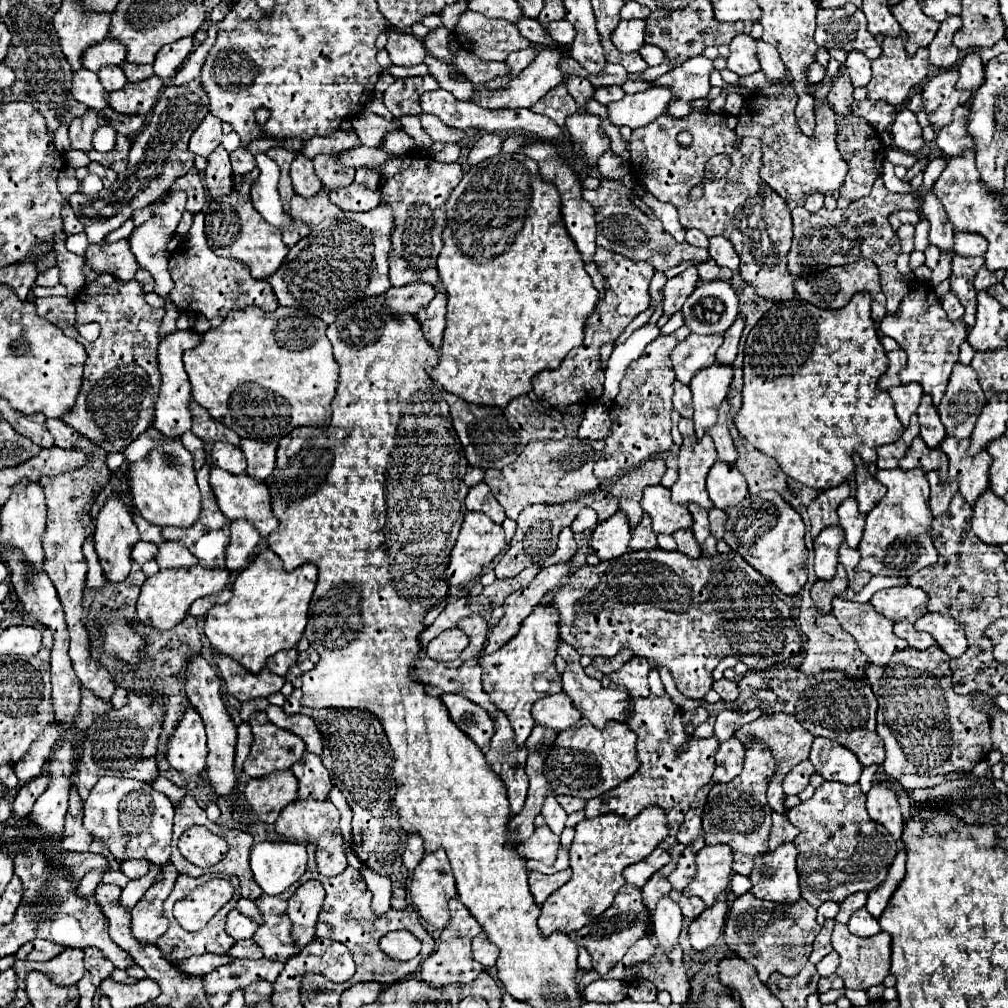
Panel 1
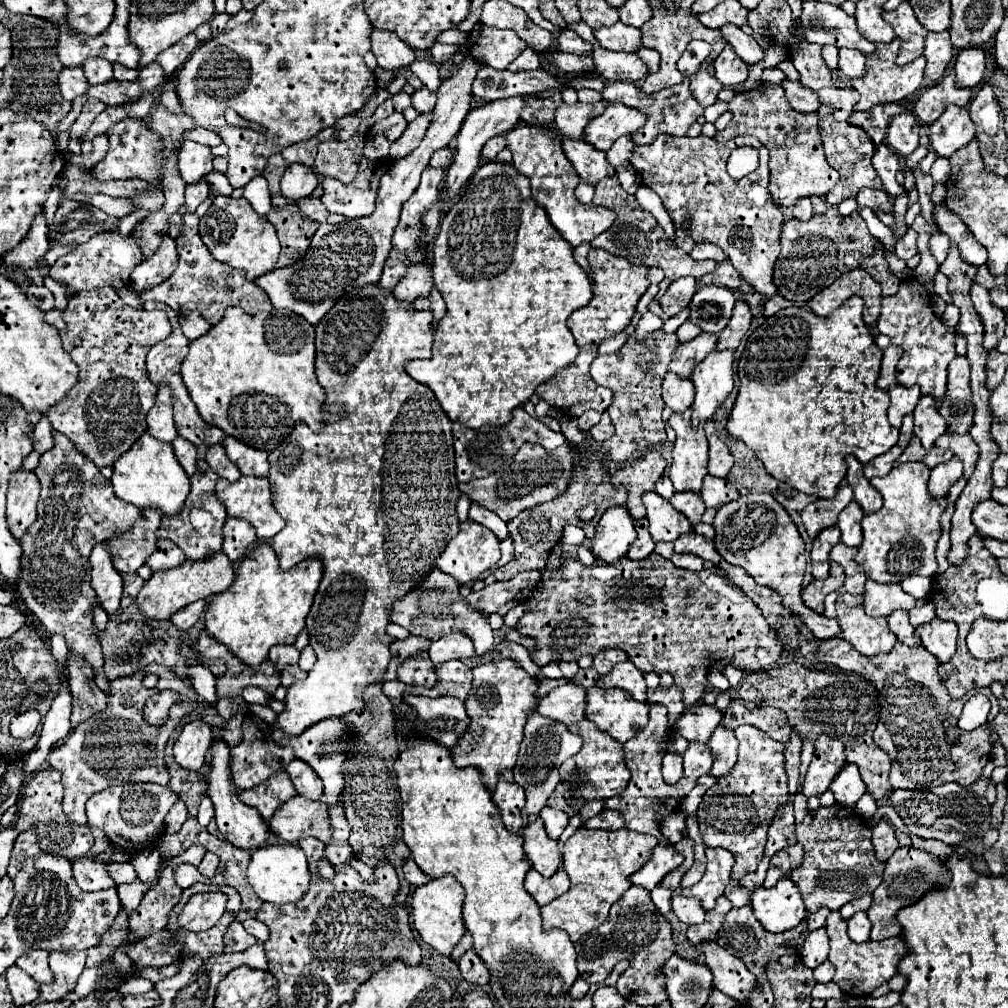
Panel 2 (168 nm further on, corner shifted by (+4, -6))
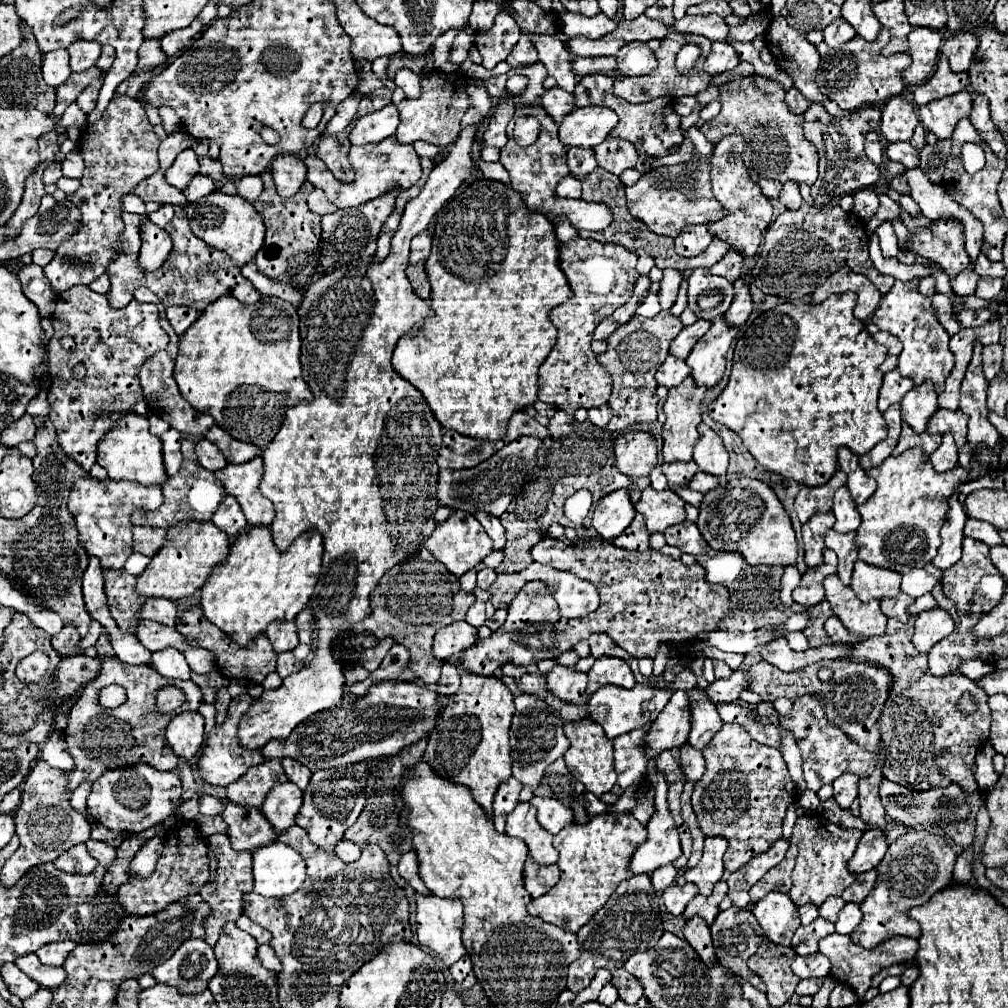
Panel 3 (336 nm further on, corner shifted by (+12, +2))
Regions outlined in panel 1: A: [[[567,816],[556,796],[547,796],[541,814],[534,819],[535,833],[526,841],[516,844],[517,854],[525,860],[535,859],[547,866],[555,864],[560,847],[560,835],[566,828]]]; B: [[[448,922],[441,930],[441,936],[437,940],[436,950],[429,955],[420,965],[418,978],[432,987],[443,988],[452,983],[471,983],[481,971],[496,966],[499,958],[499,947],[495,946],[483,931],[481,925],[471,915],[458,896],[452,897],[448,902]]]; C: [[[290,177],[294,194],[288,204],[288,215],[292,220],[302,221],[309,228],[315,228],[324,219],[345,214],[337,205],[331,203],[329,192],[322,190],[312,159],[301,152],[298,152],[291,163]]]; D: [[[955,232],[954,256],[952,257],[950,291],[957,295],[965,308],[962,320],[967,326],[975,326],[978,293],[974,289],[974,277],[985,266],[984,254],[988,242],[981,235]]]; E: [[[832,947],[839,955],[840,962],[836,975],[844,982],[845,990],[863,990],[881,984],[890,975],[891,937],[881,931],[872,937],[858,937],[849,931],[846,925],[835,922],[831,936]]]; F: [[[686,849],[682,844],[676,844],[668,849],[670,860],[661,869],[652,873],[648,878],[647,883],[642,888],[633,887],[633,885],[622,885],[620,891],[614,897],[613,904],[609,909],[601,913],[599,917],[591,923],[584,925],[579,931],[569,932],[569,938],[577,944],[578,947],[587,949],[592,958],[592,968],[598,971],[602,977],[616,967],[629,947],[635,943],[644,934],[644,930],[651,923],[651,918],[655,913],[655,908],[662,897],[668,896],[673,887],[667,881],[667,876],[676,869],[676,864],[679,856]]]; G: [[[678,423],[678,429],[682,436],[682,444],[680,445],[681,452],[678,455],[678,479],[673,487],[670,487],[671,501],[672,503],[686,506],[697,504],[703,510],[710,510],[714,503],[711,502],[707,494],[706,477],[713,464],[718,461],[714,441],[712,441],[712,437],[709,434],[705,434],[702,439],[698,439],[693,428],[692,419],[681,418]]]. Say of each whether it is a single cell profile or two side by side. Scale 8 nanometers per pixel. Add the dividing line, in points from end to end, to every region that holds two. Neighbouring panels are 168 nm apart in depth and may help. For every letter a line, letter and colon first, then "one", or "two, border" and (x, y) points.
A: two, border (540, 814), (546, 824), (559, 836)
B: two, border (482, 931), (471, 942), (471, 955), (484, 969)
C: two, border (322, 190), (308, 198), (296, 192), (294, 193)
D: two, border (954, 254), (969, 256), (983, 256)
E: one
F: two, border (641, 888), (642, 904), (650, 918)
G: one

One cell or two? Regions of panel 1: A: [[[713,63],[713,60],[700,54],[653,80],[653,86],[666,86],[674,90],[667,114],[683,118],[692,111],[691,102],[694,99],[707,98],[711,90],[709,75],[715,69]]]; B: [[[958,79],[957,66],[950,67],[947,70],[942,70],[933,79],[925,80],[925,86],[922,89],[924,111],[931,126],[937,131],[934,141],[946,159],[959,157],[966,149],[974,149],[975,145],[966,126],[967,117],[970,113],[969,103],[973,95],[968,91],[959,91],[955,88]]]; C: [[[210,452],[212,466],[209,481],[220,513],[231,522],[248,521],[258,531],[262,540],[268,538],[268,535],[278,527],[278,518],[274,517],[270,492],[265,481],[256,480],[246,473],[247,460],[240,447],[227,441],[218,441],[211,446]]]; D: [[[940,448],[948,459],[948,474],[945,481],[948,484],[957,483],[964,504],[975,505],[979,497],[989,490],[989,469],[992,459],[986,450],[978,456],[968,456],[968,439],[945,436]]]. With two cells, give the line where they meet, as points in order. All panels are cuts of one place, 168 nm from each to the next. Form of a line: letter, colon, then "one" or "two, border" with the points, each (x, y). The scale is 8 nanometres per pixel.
A: one
B: two, border (968, 104), (960, 104), (952, 112), (950, 122), (937, 131)
C: two, border (212, 466), (218, 466), (232, 474), (245, 472)
D: one

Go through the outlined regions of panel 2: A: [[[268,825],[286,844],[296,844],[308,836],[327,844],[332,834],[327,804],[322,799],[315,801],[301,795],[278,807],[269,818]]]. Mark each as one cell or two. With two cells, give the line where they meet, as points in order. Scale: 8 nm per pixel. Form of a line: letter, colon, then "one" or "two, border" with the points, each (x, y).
A: one

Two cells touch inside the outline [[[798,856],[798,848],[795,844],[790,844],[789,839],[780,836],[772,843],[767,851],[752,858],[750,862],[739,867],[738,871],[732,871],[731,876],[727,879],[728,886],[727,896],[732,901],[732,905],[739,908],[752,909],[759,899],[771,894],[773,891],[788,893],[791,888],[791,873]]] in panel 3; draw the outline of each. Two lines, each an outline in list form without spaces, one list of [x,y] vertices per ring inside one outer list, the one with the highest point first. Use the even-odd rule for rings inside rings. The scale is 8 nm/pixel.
[[[780,836],[780,839],[775,840],[767,851],[752,858],[750,862],[739,867],[738,871],[731,872],[726,883],[728,886],[727,896],[732,901],[732,905],[748,908],[749,890],[755,886],[755,883],[758,883],[759,879],[763,878],[763,875],[767,874],[767,871],[782,862],[789,844],[789,839]]]
[[[789,844],[785,857],[777,866],[767,871],[763,878],[759,879],[755,886],[749,890],[750,900],[749,910],[758,903],[759,899],[771,894],[773,891],[788,893],[791,888],[791,873],[794,868],[798,856],[798,848],[795,844]]]

